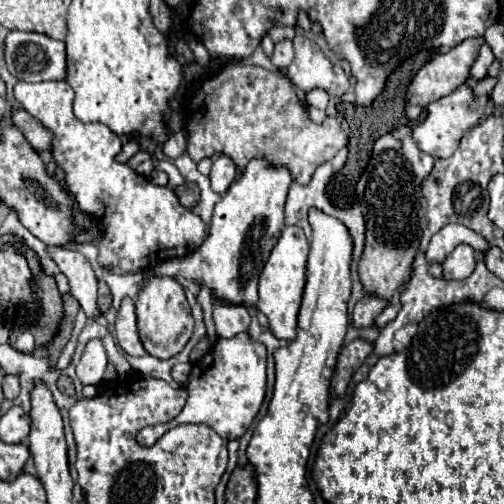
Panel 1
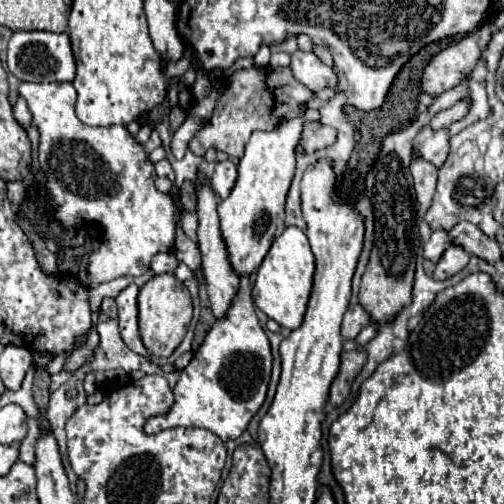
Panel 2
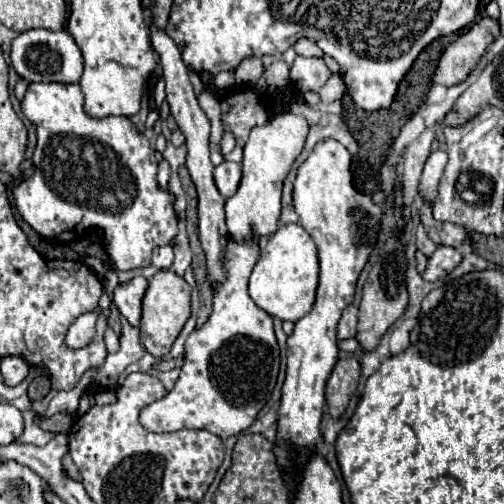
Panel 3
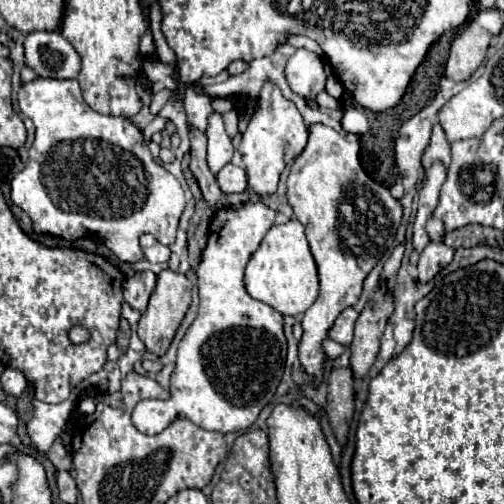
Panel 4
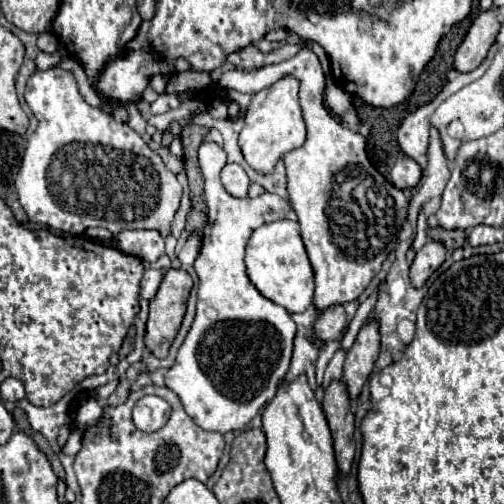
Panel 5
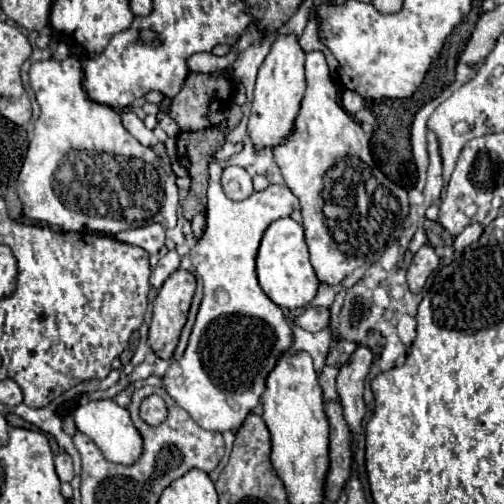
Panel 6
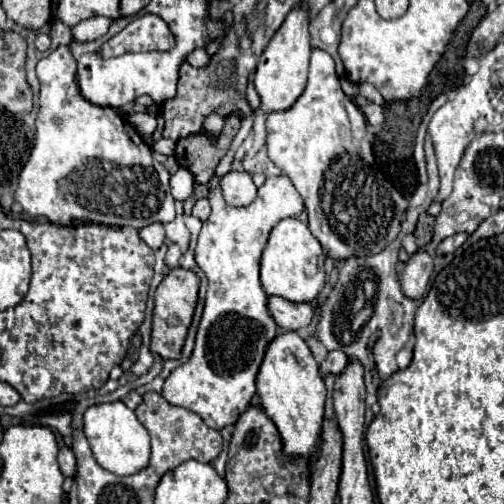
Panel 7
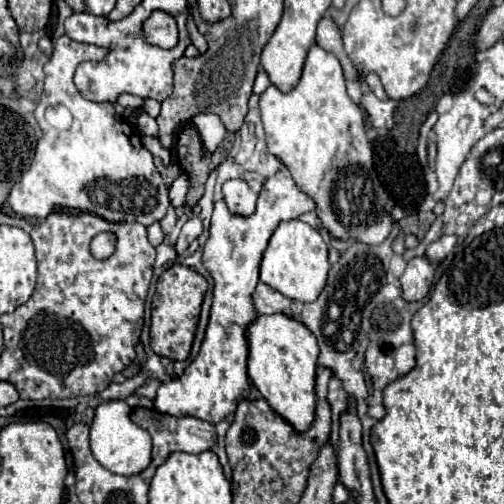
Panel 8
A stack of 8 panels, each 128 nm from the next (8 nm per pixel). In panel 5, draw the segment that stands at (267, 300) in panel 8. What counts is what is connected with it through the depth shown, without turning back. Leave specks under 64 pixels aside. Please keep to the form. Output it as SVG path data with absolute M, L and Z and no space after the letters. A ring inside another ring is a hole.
M334 304L316 316L312 330L320 340L336 340L342 336L344 326L346 326L344 308L340 304Z

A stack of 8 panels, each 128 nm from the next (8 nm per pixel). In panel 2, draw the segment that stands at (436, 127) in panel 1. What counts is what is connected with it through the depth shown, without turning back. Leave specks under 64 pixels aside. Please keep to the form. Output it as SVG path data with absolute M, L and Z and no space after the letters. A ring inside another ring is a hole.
M422 128L422 132L416 136L414 140L414 148L420 152L420 156L424 160L428 160L430 164L434 164L436 168L440 168L444 164L444 160L448 158L448 132L446 130L430 130L430 128Z

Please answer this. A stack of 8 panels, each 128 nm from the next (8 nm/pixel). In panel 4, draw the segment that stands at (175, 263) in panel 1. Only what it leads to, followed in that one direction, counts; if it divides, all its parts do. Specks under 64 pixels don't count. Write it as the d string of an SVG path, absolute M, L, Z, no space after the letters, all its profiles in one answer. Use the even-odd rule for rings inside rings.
M264 84L264 88L260 90L258 108L250 116L248 128L242 134L242 140L238 146L238 152L242 154L242 160L246 164L250 190L258 196L276 192L278 178L280 178L286 162L292 162L304 150L306 142L308 142L308 128L304 124L302 114L298 112L298 108L282 96L278 86ZM144 234L140 238L140 248L144 252L144 258L152 264L162 264L162 262L168 262L168 258L170 258L170 248L160 244L154 236Z

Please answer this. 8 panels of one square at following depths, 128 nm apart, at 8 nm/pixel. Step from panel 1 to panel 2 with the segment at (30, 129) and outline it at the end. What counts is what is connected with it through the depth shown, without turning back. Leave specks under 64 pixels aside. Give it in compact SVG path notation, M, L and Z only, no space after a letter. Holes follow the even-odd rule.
M18 96L18 102L14 104L14 116L16 116L16 120L18 120L22 126L32 124L32 114L30 114L30 110L28 110L28 106L26 106L26 100L24 100L22 96Z

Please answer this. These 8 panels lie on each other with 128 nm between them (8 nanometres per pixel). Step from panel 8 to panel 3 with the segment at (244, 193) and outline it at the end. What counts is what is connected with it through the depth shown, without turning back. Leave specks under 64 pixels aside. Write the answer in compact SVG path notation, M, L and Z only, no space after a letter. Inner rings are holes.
M222 162L214 168L214 182L224 198L230 198L236 194L236 188L242 180L242 166L234 162Z

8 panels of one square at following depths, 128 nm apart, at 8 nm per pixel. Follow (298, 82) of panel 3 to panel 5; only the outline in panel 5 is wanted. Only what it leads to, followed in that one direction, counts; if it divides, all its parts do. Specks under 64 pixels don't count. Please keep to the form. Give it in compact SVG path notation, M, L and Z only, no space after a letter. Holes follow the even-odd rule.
M302 48L294 58L245 72L224 72L218 84L225 89L255 94L292 74L300 80L300 104L306 124L306 142L302 148L282 156L288 174L288 196L298 214L302 240L314 268L314 304L324 310L332 304L344 304L358 298L370 280L380 272L382 262L394 248L394 234L406 218L408 200L394 188L368 160L366 138L342 126L324 104L326 78L318 56Z

